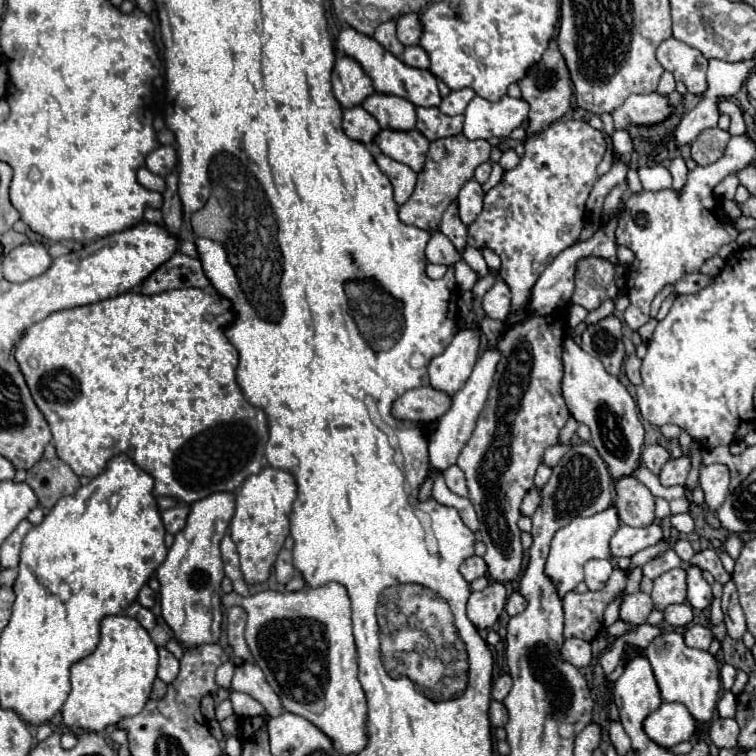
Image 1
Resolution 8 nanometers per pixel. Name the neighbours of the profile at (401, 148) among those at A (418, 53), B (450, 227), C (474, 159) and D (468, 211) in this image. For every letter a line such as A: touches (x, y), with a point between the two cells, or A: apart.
A: apart
B: apart
C: touches (425, 157)
D: apart

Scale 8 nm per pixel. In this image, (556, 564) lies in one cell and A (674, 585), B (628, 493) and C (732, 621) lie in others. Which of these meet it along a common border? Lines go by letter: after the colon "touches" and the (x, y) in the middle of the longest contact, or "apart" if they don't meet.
A: apart
B: touches (616, 512)
C: apart

